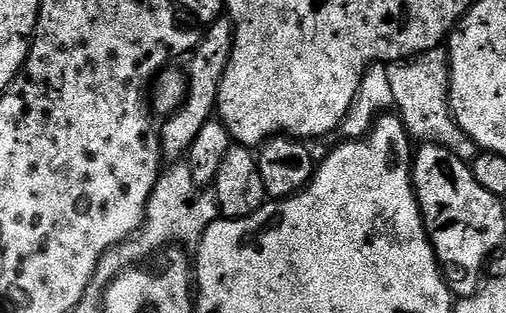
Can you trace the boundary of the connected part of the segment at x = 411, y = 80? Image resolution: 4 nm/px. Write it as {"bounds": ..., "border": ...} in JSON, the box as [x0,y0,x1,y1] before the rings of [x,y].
{"bounds":[388,46,476,161],"border":[[[443,46],[418,55],[415,59],[393,63],[388,67],[390,90],[394,92],[395,110],[413,140],[436,143],[445,147],[454,157],[471,161],[476,158],[476,142],[456,123],[448,102],[448,88],[452,81],[452,66],[448,64],[448,53]]]}

